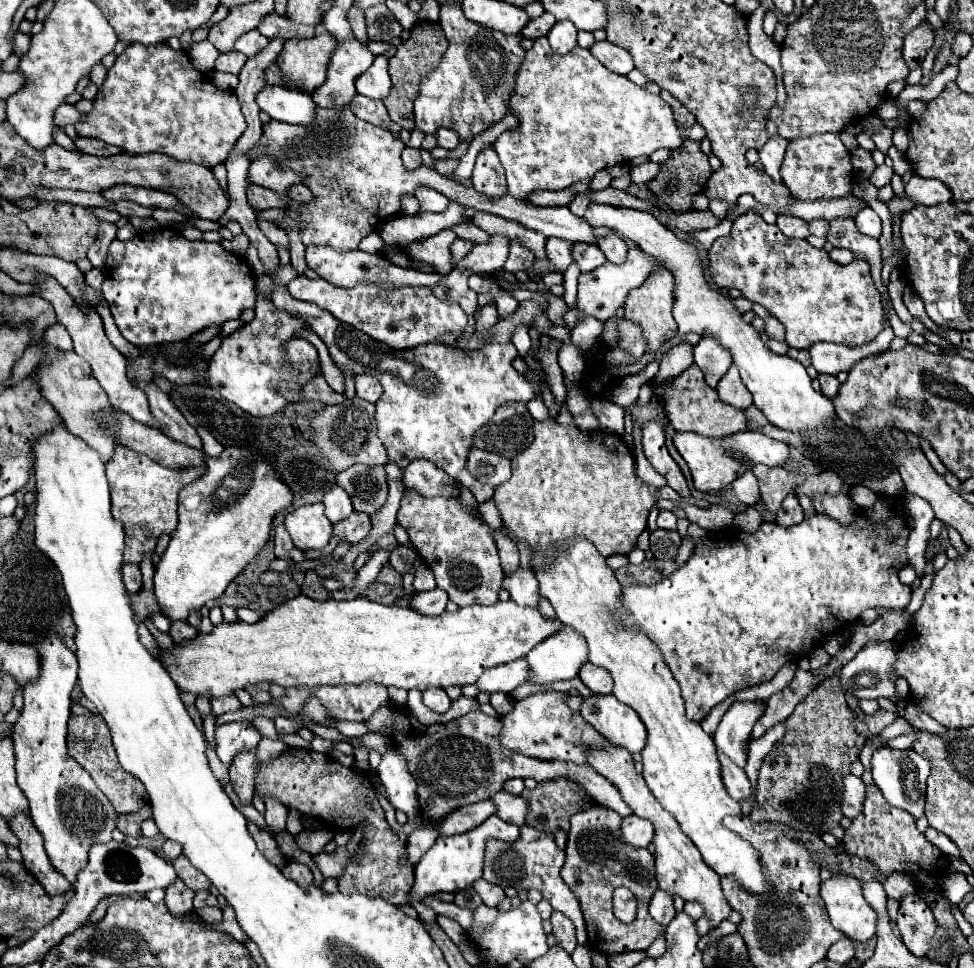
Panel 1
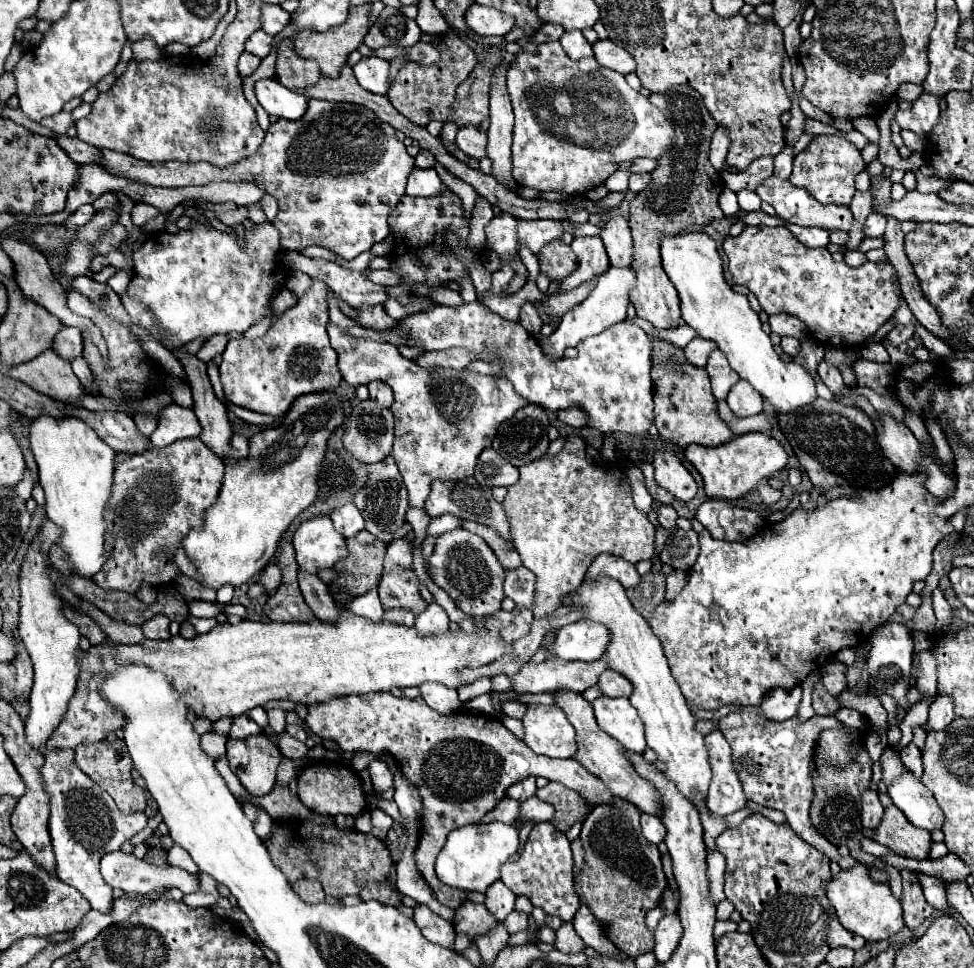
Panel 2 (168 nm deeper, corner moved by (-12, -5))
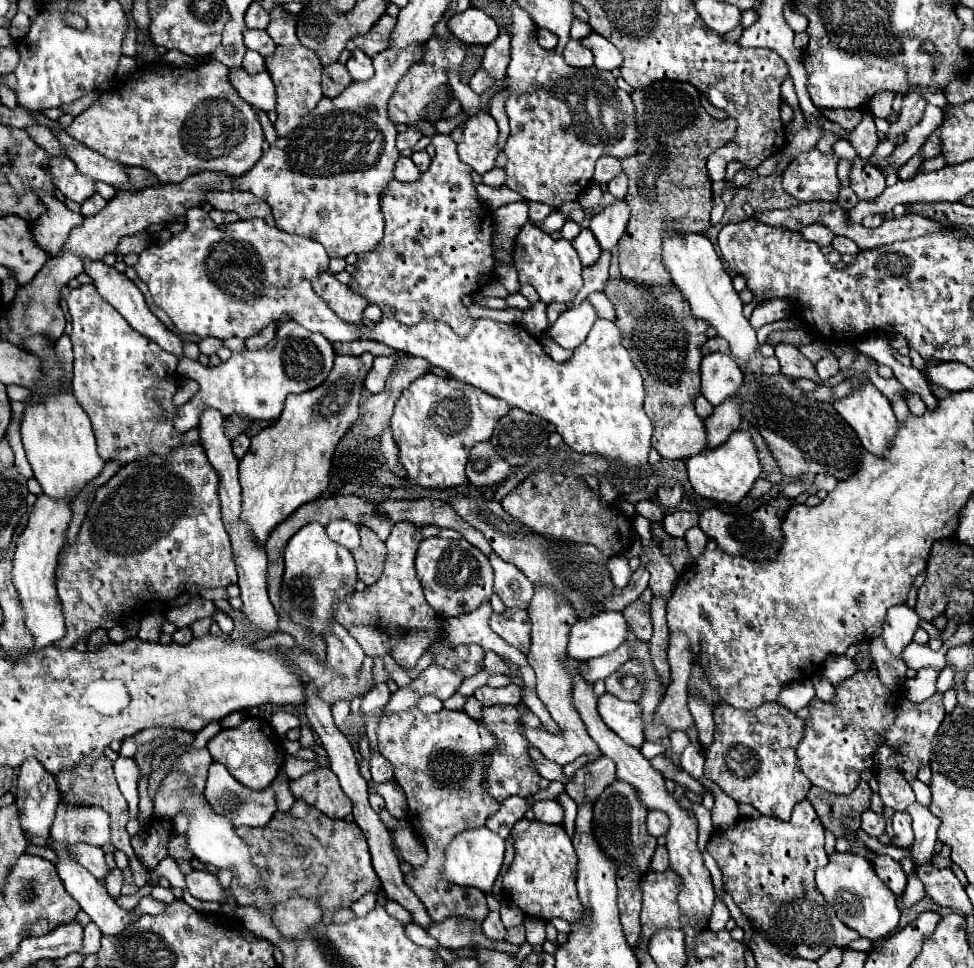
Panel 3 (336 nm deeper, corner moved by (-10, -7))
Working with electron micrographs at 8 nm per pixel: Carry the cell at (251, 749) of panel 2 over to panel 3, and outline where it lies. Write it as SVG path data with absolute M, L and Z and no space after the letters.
M247 717L239 727L235 729L221 729L209 743L207 749L211 751L213 759L223 763L229 773L245 787L249 789L267 789L273 779L279 775L283 761L285 761L285 751L277 745L279 737L269 725L265 717Z

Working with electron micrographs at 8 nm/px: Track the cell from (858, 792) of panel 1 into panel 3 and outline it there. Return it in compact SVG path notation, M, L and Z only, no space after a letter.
M867 809L861 815L861 829L867 835L871 835L871 837L879 837L881 833L885 833L885 819L883 819L883 815L877 815L875 811Z

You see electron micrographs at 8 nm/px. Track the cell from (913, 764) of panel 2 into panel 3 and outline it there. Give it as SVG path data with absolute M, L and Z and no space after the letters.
M915 777L915 779L909 781L909 785L911 785L911 789L915 791L915 797L917 797L917 801L919 801L921 805L929 805L929 803L931 803L931 793L929 793L929 787L927 787L925 783L921 783L921 781Z

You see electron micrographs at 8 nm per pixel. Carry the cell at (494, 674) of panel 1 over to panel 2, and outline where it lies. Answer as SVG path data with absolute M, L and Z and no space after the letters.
M605 657L585 663L585 661L543 661L539 665L535 663L525 663L521 667L521 671L517 675L513 675L513 691L517 693L545 693L545 691L553 691L553 689L569 689L575 693L583 693L585 689L593 687L599 679L599 675L607 669L607 661Z

